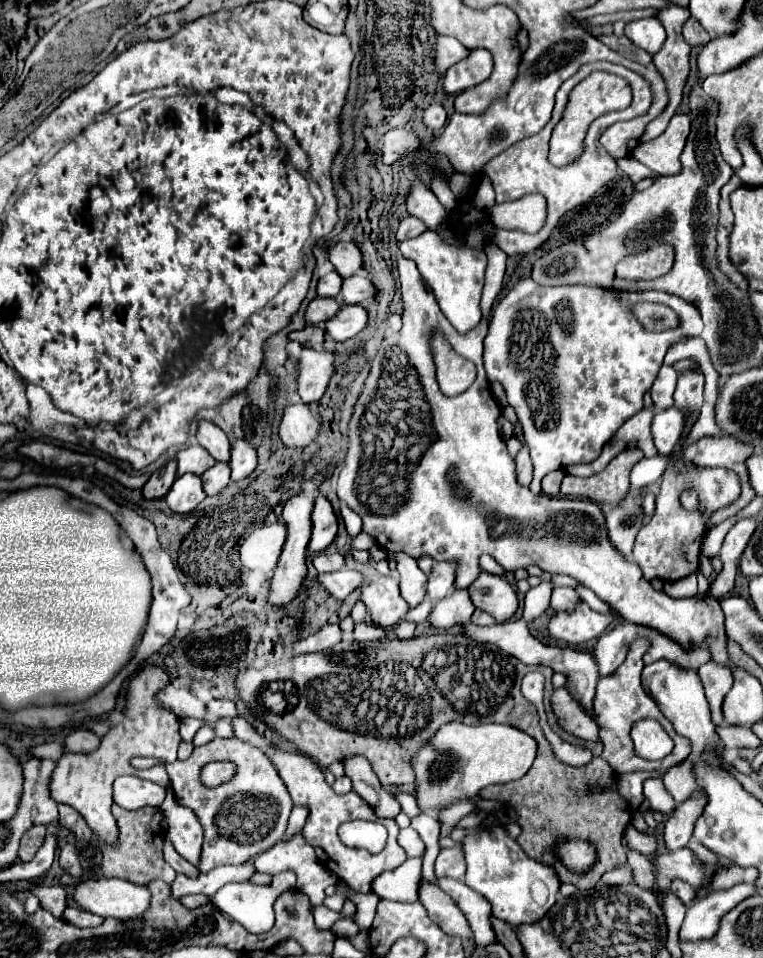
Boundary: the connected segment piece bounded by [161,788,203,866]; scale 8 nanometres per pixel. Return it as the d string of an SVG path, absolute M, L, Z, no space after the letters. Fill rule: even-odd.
M167 788L167 798L161 804L161 812L165 814L165 822L167 822L167 830L165 830L167 840L183 858L187 858L191 864L197 866L201 854L201 842L203 842L203 828L197 816L189 808L177 804L171 788Z

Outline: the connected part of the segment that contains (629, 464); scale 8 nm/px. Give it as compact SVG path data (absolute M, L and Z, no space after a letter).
M633 448L615 456L603 472L591 478L577 478L571 474L565 474L561 482L561 494L569 498L589 498L599 504L615 506L627 496L629 472L641 458L643 458L643 452Z

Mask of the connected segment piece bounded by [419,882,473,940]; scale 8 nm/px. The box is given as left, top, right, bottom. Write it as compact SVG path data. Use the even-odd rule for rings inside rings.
M423 882L419 890L419 900L427 908L429 918L435 920L435 924L439 924L443 932L451 936L459 936L461 940L467 940L473 936L469 922L463 916L463 912L459 912L459 906L455 904L455 900L451 900L451 896L447 896L447 892L443 892L437 884Z

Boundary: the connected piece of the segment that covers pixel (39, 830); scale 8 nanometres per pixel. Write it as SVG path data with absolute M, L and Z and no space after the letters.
M35 826L31 828L31 832L25 832L25 836L21 838L21 848L19 848L19 858L23 862L29 862L35 852L41 848L43 844L43 826Z

